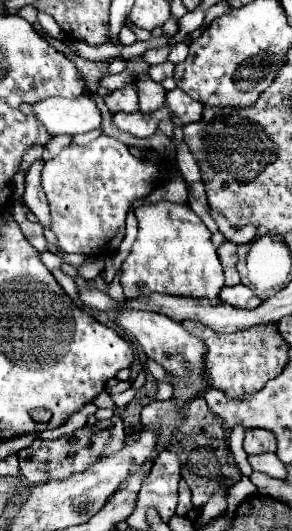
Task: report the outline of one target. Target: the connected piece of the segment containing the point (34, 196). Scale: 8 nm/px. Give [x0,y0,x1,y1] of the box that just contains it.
[23,160,49,226]

